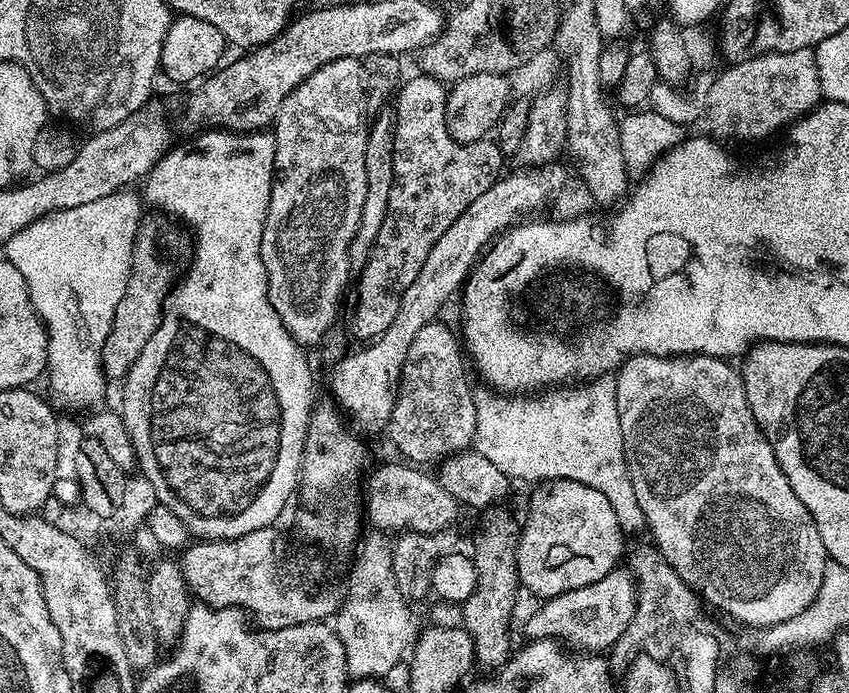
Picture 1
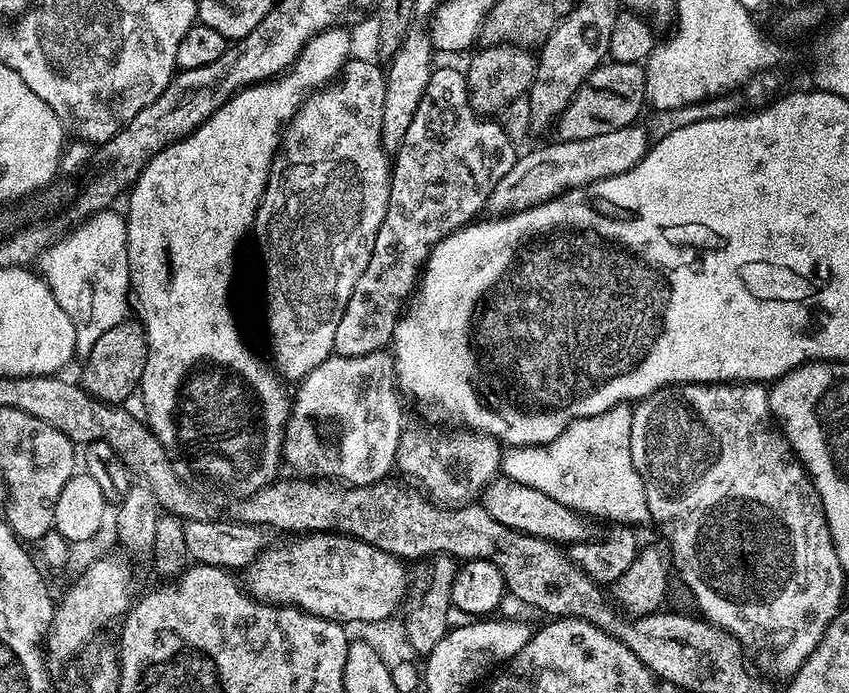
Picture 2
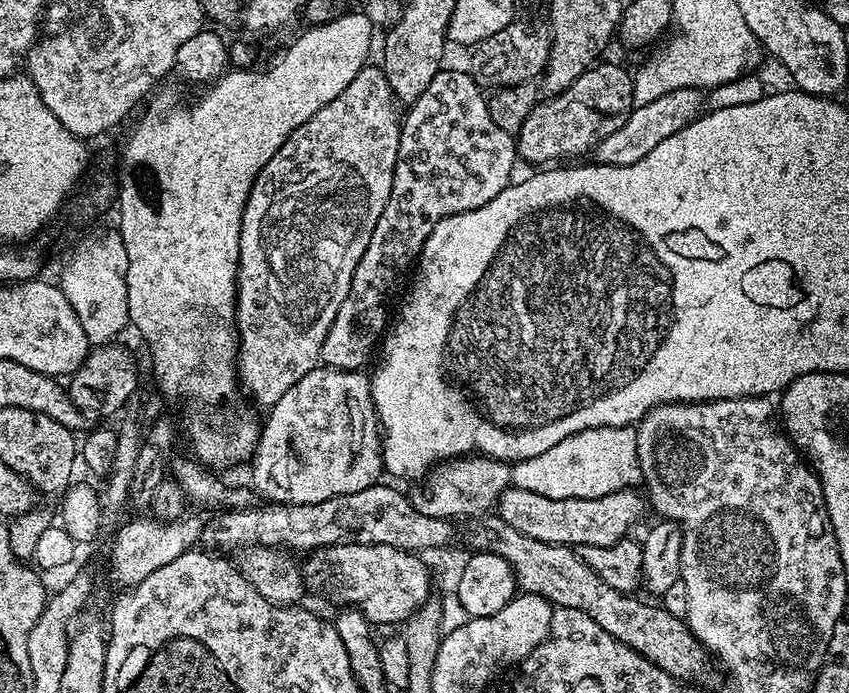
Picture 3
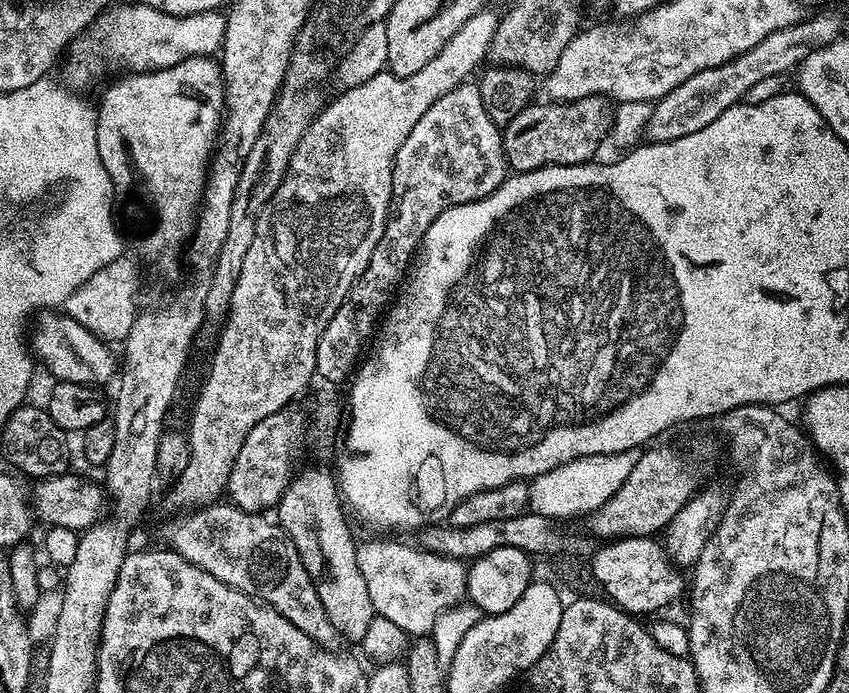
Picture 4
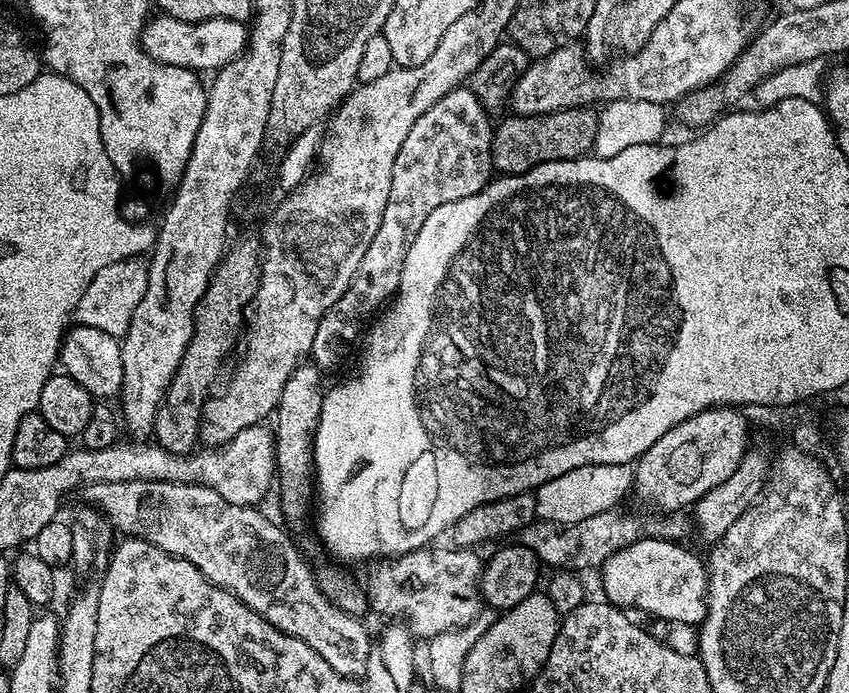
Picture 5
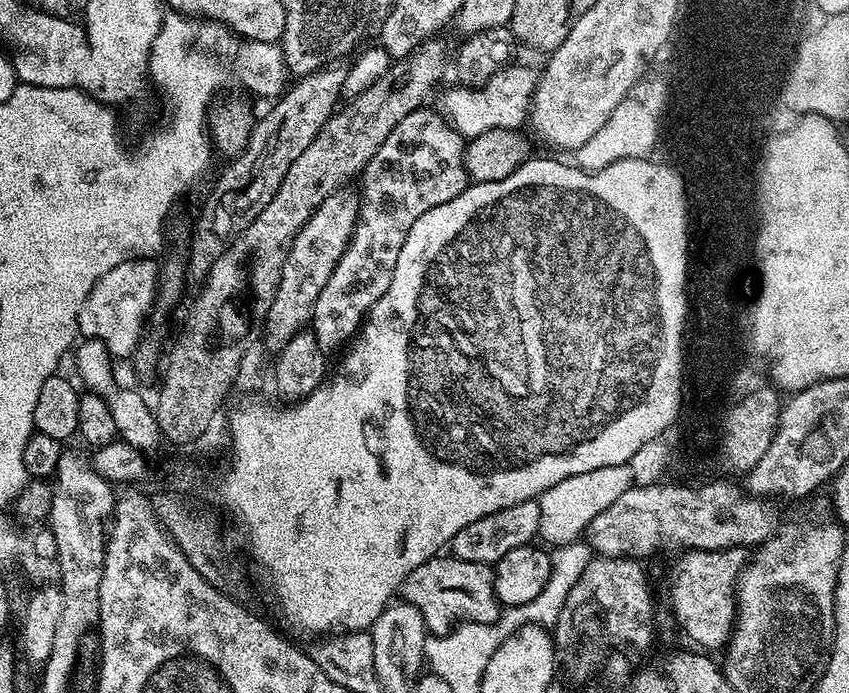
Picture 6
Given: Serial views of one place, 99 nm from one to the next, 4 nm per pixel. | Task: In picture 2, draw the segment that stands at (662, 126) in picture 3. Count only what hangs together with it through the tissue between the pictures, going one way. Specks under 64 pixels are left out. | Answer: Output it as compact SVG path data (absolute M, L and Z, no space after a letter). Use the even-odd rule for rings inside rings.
M638 127L612 129L596 137L581 140L561 139L558 144L544 144L525 156L523 153L517 159L516 165L501 178L498 186L494 186L494 190L488 195L487 211L492 211L489 213L496 218L521 212L545 204L547 200L553 200L570 188L581 188L630 170L650 147L649 140L644 138L643 130Z

